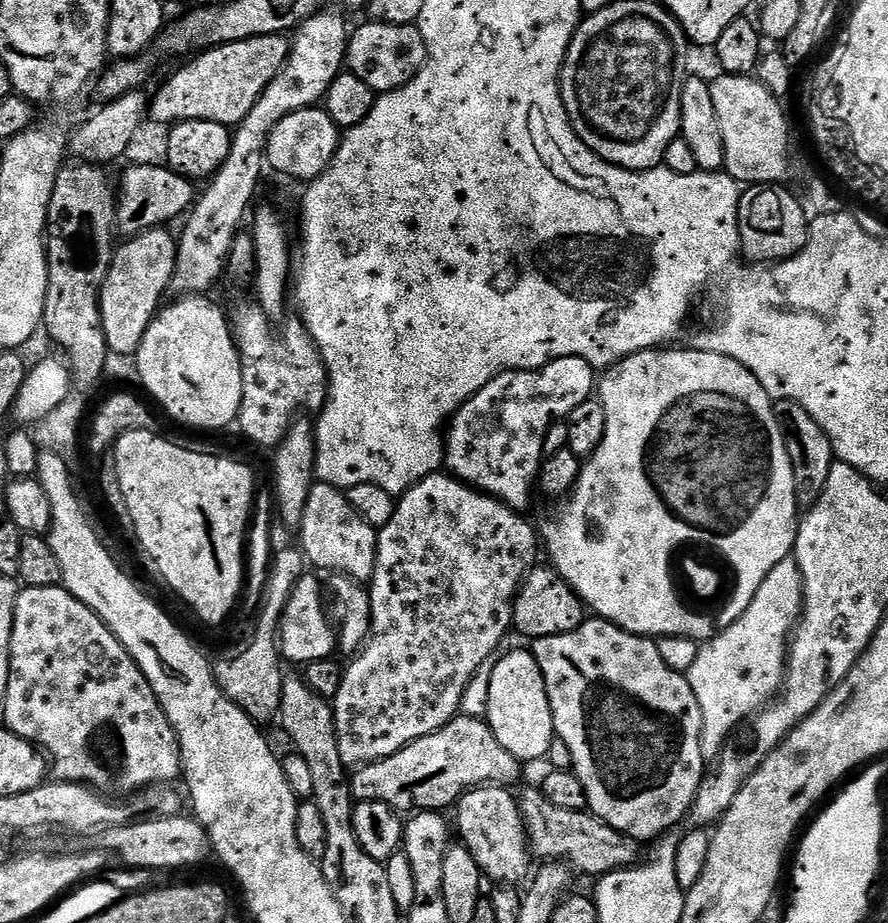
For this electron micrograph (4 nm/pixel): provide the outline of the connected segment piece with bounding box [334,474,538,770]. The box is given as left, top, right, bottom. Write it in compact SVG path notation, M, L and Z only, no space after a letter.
M451 474L427 476L421 484L417 484L415 488L411 488L399 497L394 518L390 518L385 528L379 529L376 538L374 574L367 585L372 615L368 639L364 641L359 655L349 663L353 664L344 668L344 681L334 698L336 737L340 743L340 757L349 769L355 770L365 764L373 764L390 758L398 754L398 750L410 746L418 738L426 738L456 719L460 712L460 703L466 694L466 686L470 686L476 672L481 671L493 659L495 648L502 642L502 638L509 635L512 628L512 601L515 600L516 593L520 591L524 577L537 563L538 528L535 523L532 525L527 520L528 518L527 515L506 507L501 500L469 488L467 484L457 480Z

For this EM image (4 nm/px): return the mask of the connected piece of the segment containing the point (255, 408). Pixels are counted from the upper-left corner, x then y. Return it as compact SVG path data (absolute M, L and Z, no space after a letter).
M255 302L240 304L230 312L230 327L236 348L240 352L242 366L242 402L238 417L240 432L250 443L257 444L260 448L275 450L288 437L292 425L297 423L296 411L299 408L309 408L313 414L324 411L324 403L328 401L328 371L324 366L324 360L320 357L320 351L316 349L312 335L305 330L299 318L289 319L283 325L284 333L279 336L276 333L279 331L272 321L266 318L260 305Z

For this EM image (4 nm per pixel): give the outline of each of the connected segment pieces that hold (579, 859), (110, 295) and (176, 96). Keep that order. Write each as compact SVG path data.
M539 787L528 788L519 793L520 817L528 835L528 846L533 857L544 862L563 862L577 873L585 872L591 878L605 876L607 872L618 872L641 863L641 841L630 838L602 822L591 812L585 810L562 810L544 797Z
M167 227L152 228L138 236L125 239L124 245L115 249L112 265L100 290L102 330L109 353L135 357L152 319L161 311L160 299L172 287L176 265L177 237L168 233Z
M281 34L217 44L215 48L201 51L157 90L156 97L151 97L151 119L156 119L163 126L181 124L187 120L218 122L229 126L240 124L270 82L274 82L276 75L284 69L289 47L289 37Z

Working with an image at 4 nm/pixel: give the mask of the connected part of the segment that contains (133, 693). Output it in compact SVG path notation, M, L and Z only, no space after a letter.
M63 586L54 588L30 588L25 587L17 598L14 607L13 640L10 646L12 655L12 677L9 680L9 690L2 703L4 709L3 723L14 734L18 734L23 740L28 740L37 749L43 750L50 757L50 768L55 779L69 784L86 784L95 788L101 794L107 794L112 798L127 798L135 793L142 792L146 788L168 786L179 781L182 776L180 763L180 743L171 722L166 718L146 674L132 660L132 656L124 649L122 642L110 631L94 614L94 610L87 608L82 601L74 598L68 589Z

